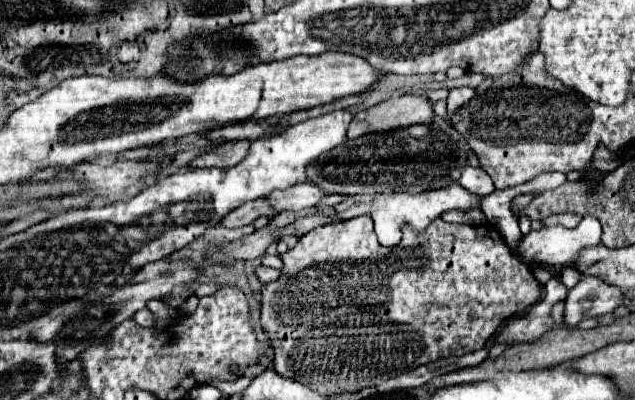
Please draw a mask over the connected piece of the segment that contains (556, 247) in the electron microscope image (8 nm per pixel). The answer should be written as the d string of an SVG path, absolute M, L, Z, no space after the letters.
M587 215L587 217L583 217L583 221L575 229L567 229L563 225L553 225L553 227L541 227L541 229L529 231L525 237L521 237L521 241L517 245L517 257L523 263L543 263L543 265L551 265L551 267L571 265L573 267L575 255L583 247L599 245L599 241L601 241L599 221L591 215Z

